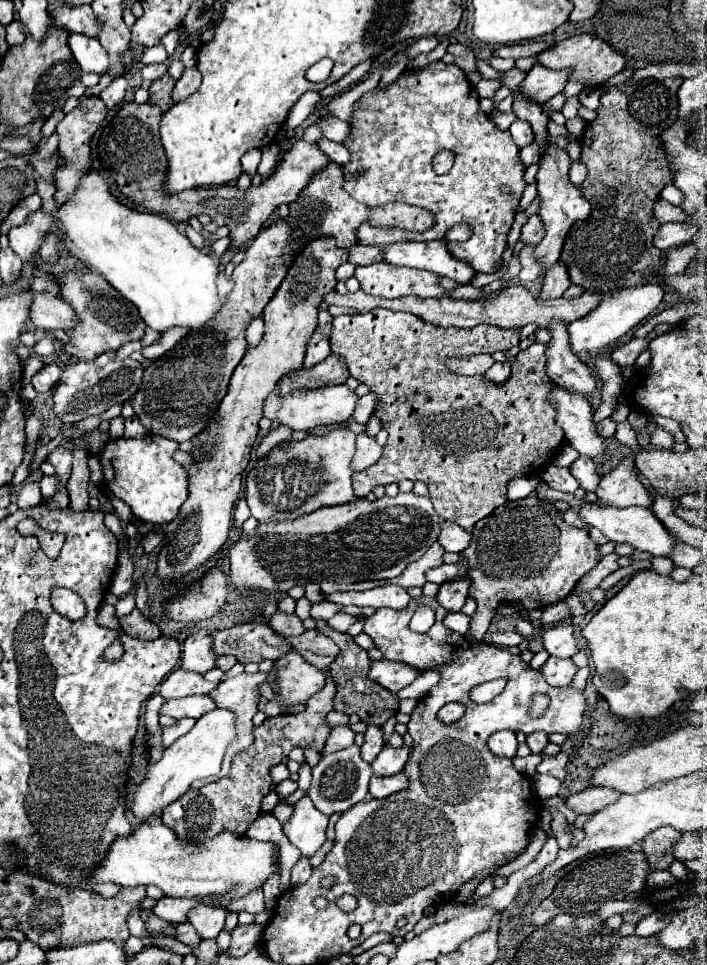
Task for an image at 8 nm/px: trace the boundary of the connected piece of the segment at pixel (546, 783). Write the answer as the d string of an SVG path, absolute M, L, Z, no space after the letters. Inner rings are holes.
M534 775L532 777L532 787L534 787L534 791L540 799L546 799L546 797L556 797L558 795L558 791L562 787L562 781L554 779L554 777L546 777L546 775Z

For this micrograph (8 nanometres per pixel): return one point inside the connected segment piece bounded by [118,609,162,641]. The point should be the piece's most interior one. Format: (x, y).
(136, 625)

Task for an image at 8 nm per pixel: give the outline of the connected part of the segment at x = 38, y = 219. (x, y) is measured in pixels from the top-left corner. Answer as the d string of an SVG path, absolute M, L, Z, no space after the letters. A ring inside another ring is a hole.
M36 211L28 217L28 223L10 229L10 233L8 233L10 247L18 253L18 257L22 261L34 263L38 257L38 249L40 249L44 235L50 233L52 229L56 229L52 215Z

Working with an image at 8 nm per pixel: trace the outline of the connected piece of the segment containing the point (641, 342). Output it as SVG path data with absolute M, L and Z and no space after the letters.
M630 339L626 345L618 347L614 353L612 353L612 361L618 363L620 367L624 365L634 365L634 361L638 359L638 355L642 351L648 349L648 339Z

